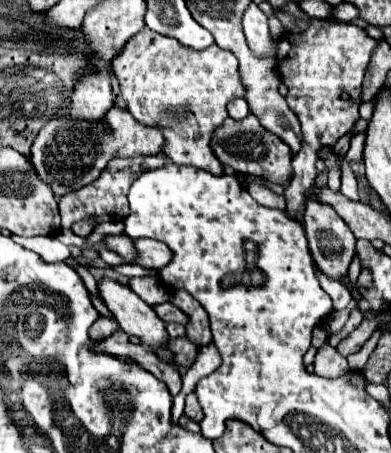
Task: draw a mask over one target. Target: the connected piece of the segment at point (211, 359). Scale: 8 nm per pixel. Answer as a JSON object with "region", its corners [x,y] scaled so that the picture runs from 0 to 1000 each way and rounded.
{"region":[[[545,753],[514,766],[496,804],[476,817],[465,828],[465,857],[463,863],[442,876],[442,896],[437,907],[437,925],[442,934],[458,929],[458,921],[468,916],[468,881],[476,874],[496,865],[504,843],[540,826],[565,804],[565,788]]]}

